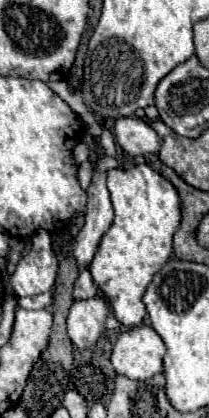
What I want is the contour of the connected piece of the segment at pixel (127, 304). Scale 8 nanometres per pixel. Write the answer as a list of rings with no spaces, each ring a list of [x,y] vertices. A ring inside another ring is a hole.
[[[148,164],[130,170],[110,168],[108,190],[114,206],[114,222],[102,236],[100,248],[90,264],[90,274],[108,298],[116,320],[128,328],[140,326],[148,316],[142,296],[152,276],[172,258],[172,236],[180,226],[178,190]]]

